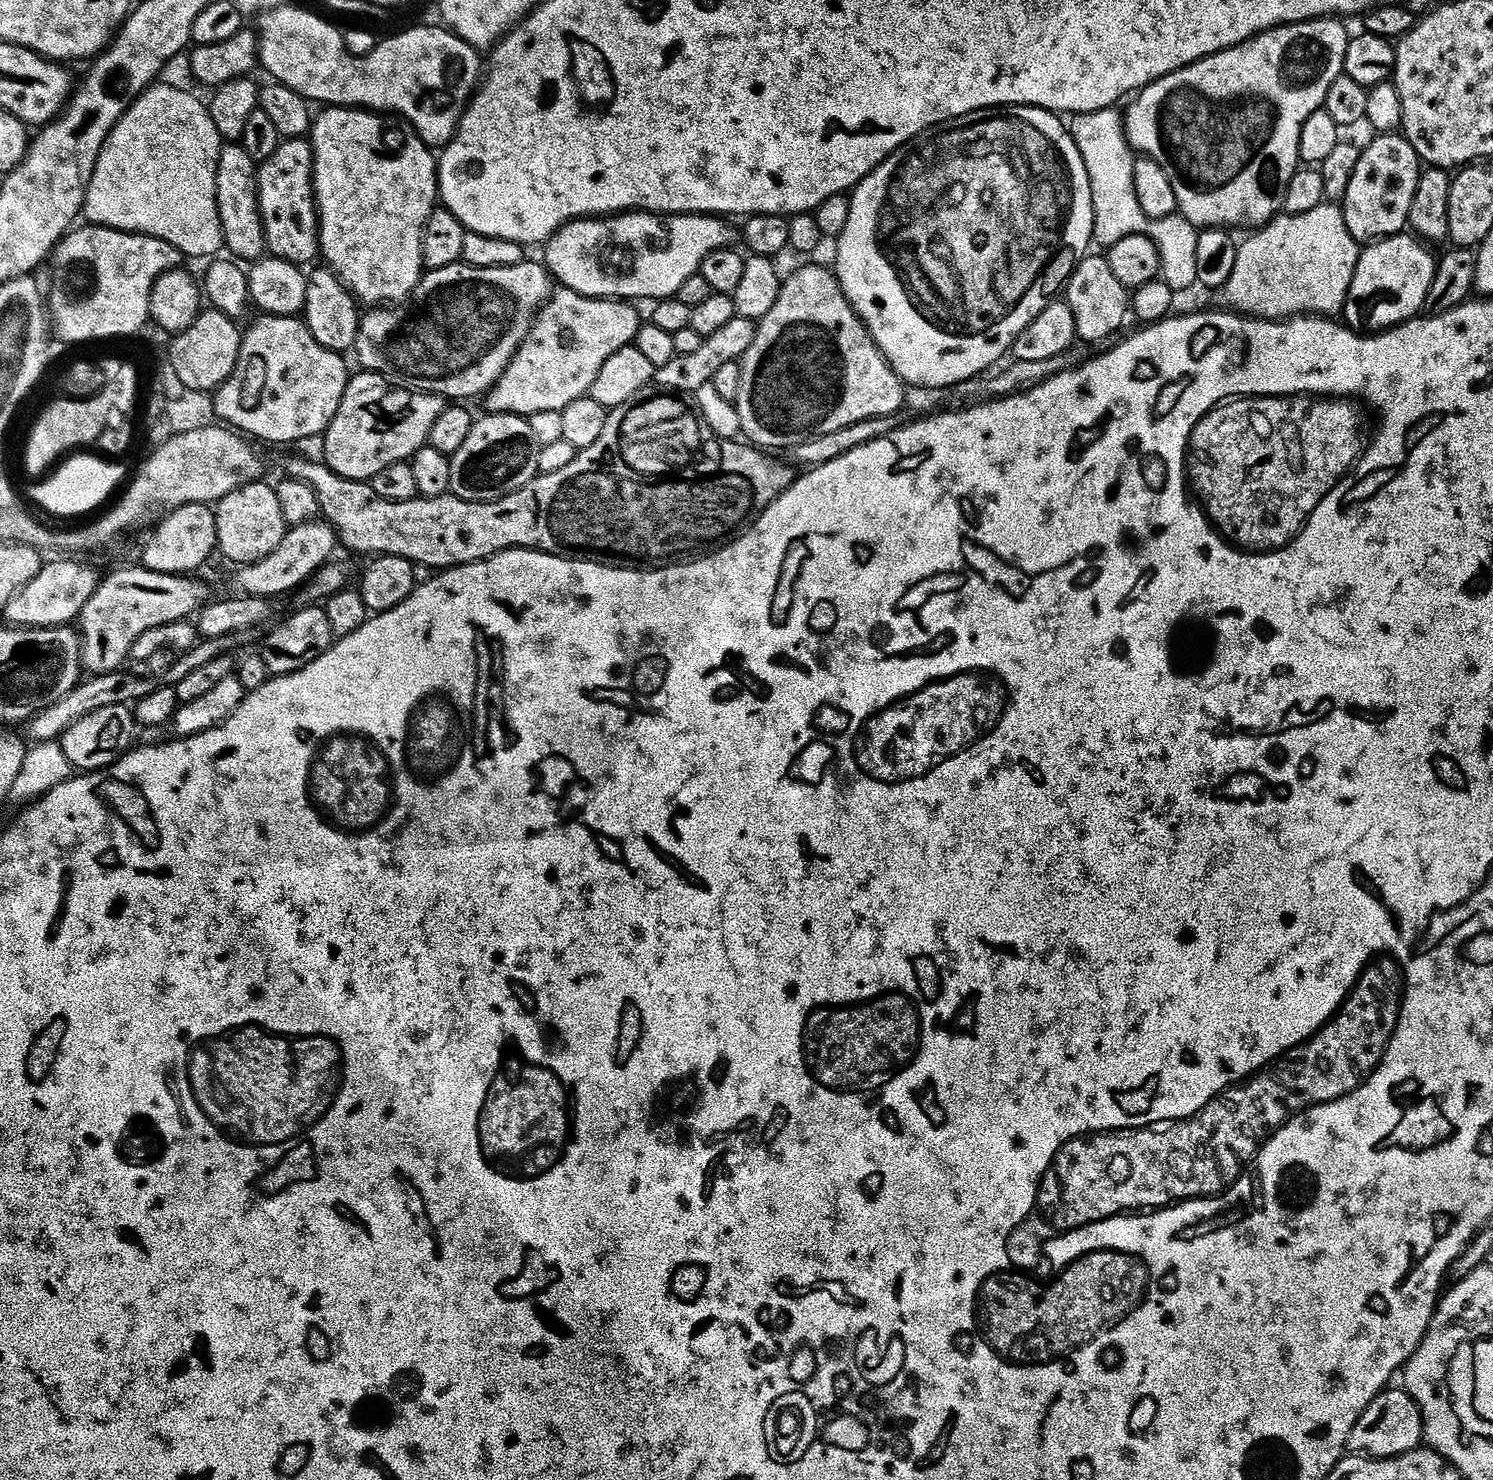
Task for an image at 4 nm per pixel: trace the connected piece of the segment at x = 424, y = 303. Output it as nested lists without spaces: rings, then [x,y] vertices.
[[[525,262],[518,266],[506,266],[505,268],[475,268],[473,264],[451,264],[450,266],[442,266],[425,271],[420,277],[415,292],[410,297],[410,305],[412,309],[408,312],[408,317],[404,320],[403,307],[400,306],[376,306],[371,310],[363,313],[360,322],[360,333],[356,339],[354,356],[360,359],[359,367],[365,372],[380,372],[389,378],[395,378],[397,381],[403,382],[405,385],[411,386],[413,389],[421,392],[430,392],[434,396],[442,396],[452,402],[468,402],[471,396],[483,397],[485,393],[495,384],[497,378],[504,373],[506,366],[514,358],[514,354],[526,342],[526,338],[532,332],[532,325],[536,323],[536,316],[540,313],[545,302],[552,297],[554,291],[554,281],[548,274],[547,268],[543,263]]]

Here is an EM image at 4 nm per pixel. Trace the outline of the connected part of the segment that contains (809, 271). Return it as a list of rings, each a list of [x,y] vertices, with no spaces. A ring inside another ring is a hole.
[[[812,264],[809,268],[800,268],[792,277],[785,279],[780,286],[778,302],[774,302],[774,310],[766,314],[763,320],[756,326],[756,337],[746,350],[744,359],[739,361],[740,366],[740,391],[738,398],[734,402],[738,414],[740,415],[740,431],[755,447],[761,450],[776,450],[772,448],[787,448],[793,450],[808,440],[816,439],[820,435],[833,434],[834,431],[842,430],[844,427],[854,426],[863,420],[878,418],[879,416],[894,416],[901,410],[904,404],[904,391],[906,385],[901,380],[900,375],[888,364],[888,359],[882,354],[882,350],[874,342],[874,338],[868,332],[868,328],[860,321],[860,316],[852,309],[852,303],[846,298],[846,294],[840,285],[840,279],[836,277],[835,271],[831,267],[819,268]]]

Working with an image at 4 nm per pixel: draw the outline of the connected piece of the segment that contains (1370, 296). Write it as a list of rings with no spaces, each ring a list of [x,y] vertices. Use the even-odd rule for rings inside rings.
[[[1412,234],[1391,236],[1369,244],[1361,251],[1358,266],[1354,270],[1354,278],[1350,282],[1348,297],[1342,313],[1343,323],[1361,334],[1389,332],[1399,324],[1417,319],[1425,311],[1430,286],[1434,282],[1434,274],[1438,263],[1437,257],[1428,253],[1429,245]]]

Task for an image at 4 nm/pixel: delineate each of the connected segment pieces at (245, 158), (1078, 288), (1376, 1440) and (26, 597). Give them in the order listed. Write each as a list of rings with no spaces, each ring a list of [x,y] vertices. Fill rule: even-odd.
[[[228,142],[220,149],[218,170],[216,171],[216,197],[218,214],[222,218],[224,242],[237,261],[255,262],[265,255],[264,223],[260,217],[260,203],[256,189],[258,165],[246,154],[239,142]]]
[[[1085,255],[1081,259],[1066,285],[1066,303],[1074,314],[1077,337],[1089,346],[1095,346],[1099,340],[1111,341],[1111,336],[1123,326],[1124,319],[1130,316],[1129,289],[1124,288],[1122,282],[1118,282],[1114,270],[1110,270],[1107,255],[1092,255]]]
[[[1392,1386],[1380,1393],[1358,1418],[1350,1430],[1348,1452],[1371,1456],[1374,1460],[1389,1460],[1407,1452],[1414,1452],[1424,1444],[1424,1418],[1418,1402],[1403,1387]]]
[[[64,558],[53,564],[45,563],[27,586],[10,603],[2,613],[9,625],[18,628],[63,628],[79,621],[91,596],[101,583],[101,573],[96,573],[88,564],[79,564],[79,559]]]

